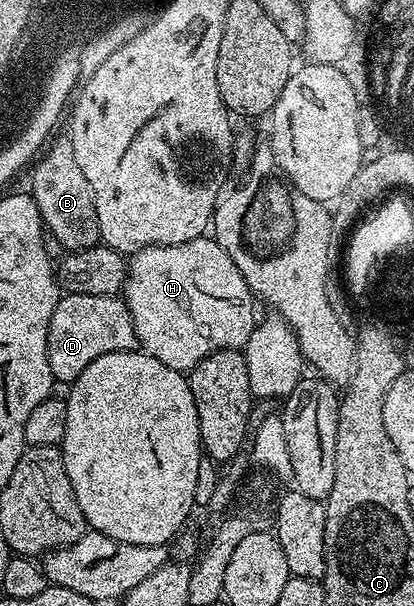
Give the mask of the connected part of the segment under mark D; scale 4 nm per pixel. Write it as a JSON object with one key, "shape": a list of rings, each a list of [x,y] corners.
{"shape":[[[65,293],[50,316],[48,329],[48,359],[50,372],[57,383],[71,384],[75,378],[82,376],[98,356],[110,352],[135,350],[138,343],[132,317],[123,297],[115,294],[106,296],[86,296],[85,294]]]}

